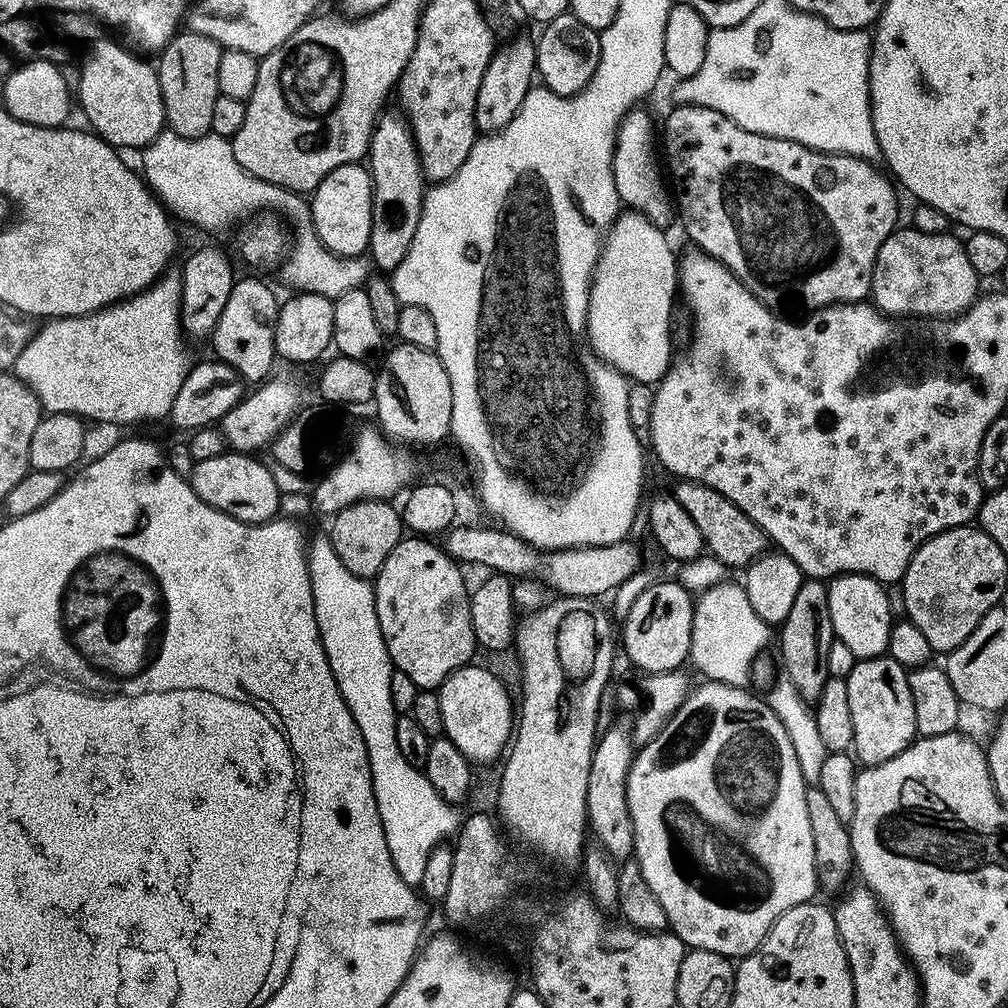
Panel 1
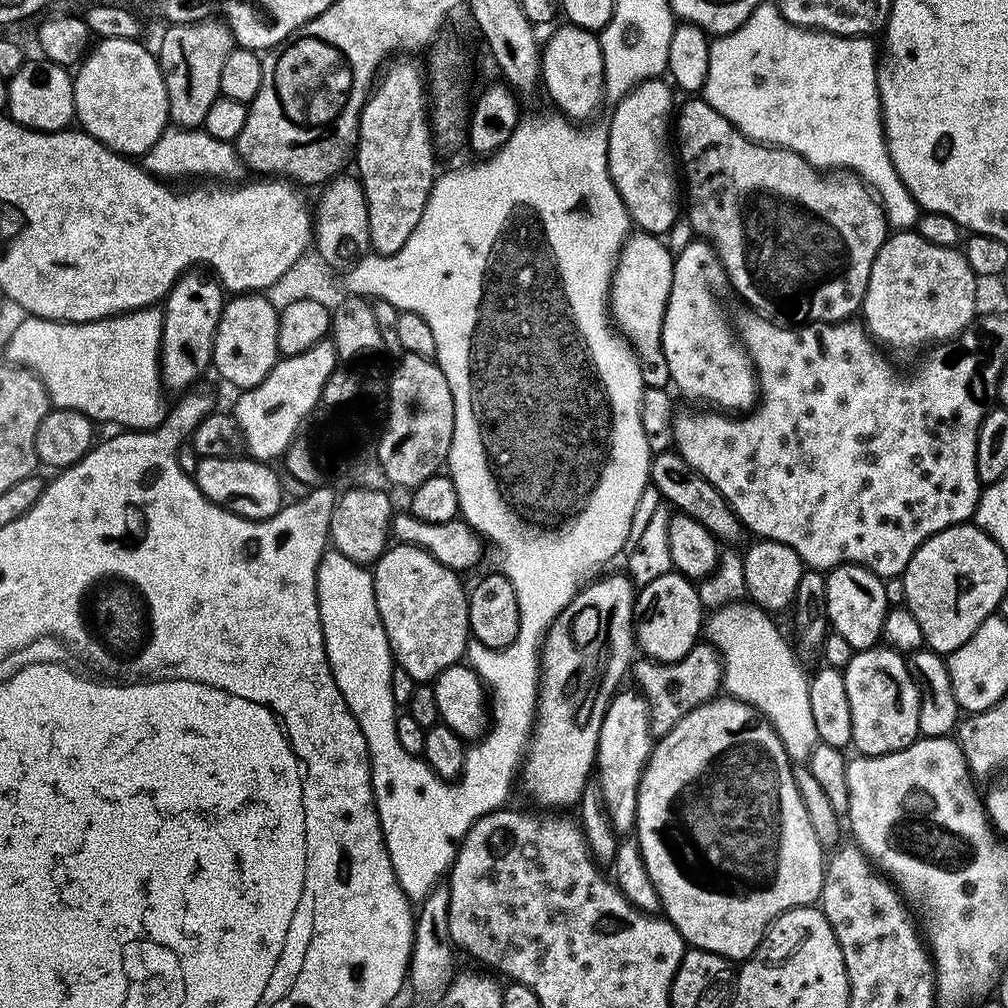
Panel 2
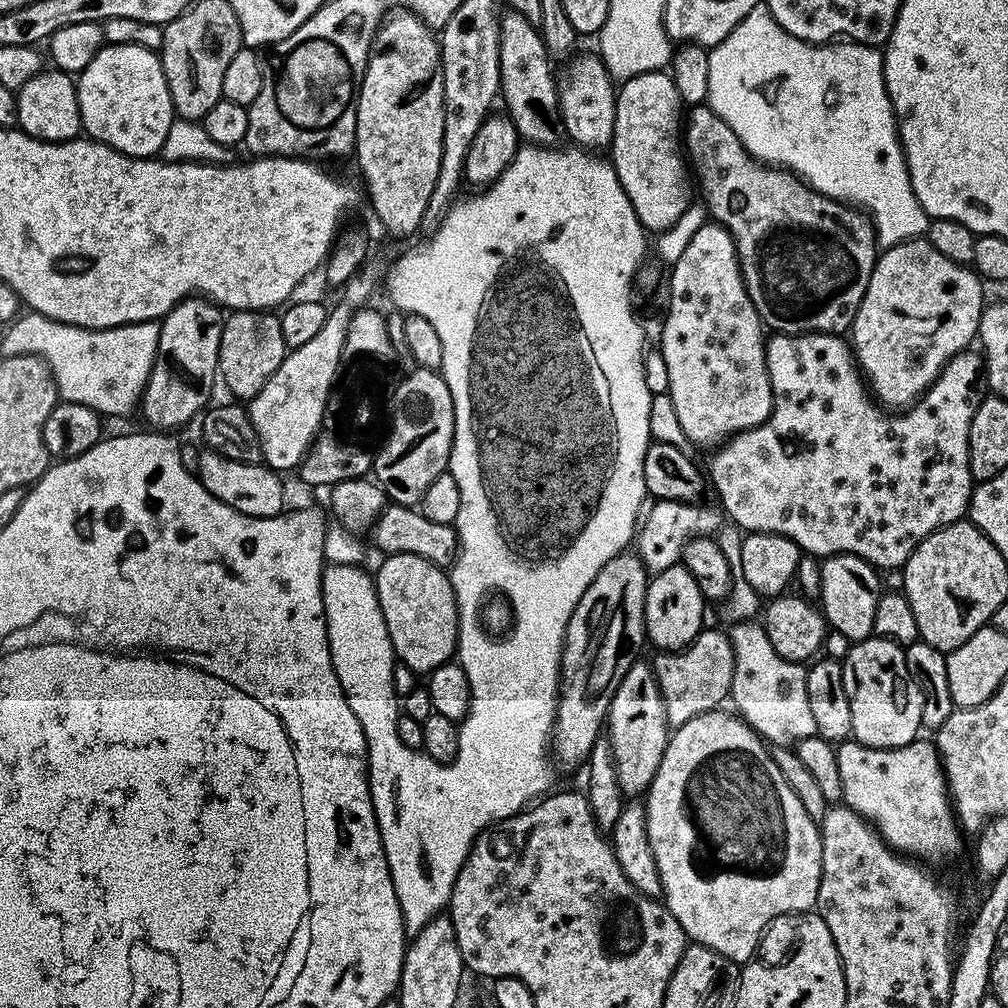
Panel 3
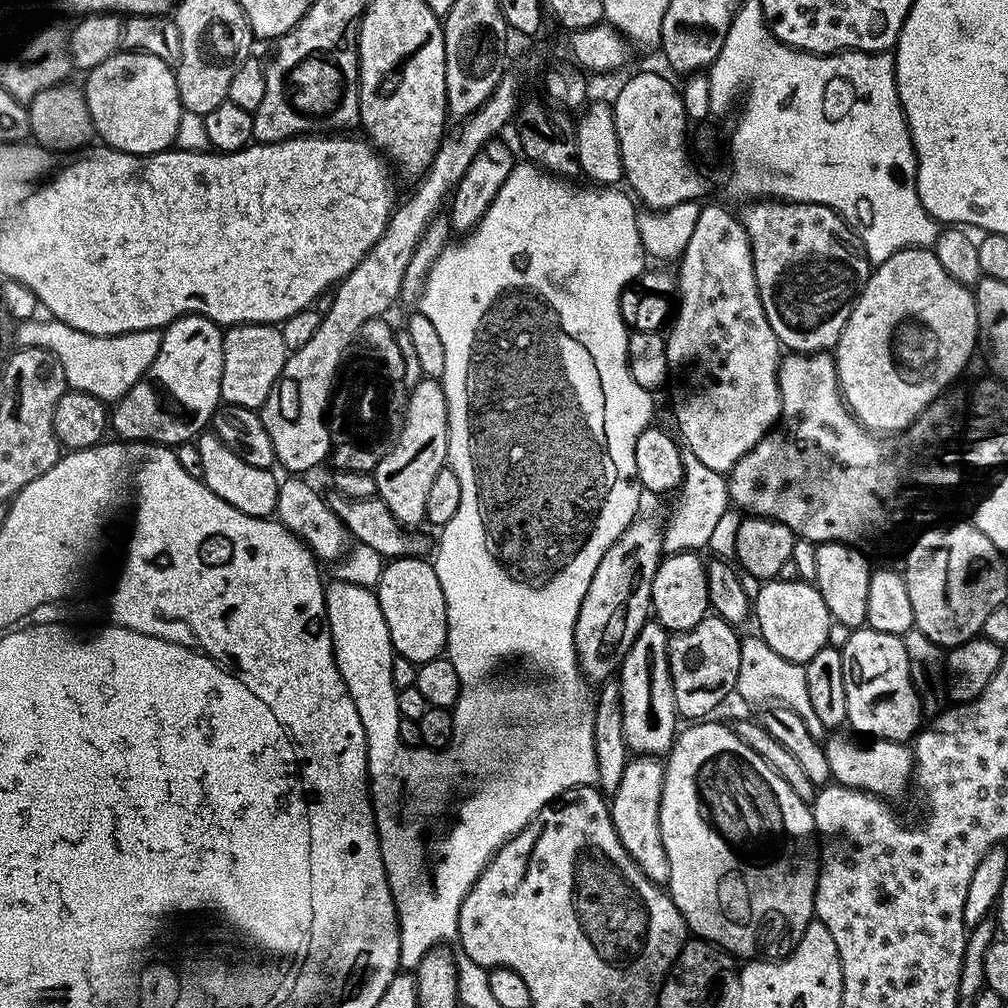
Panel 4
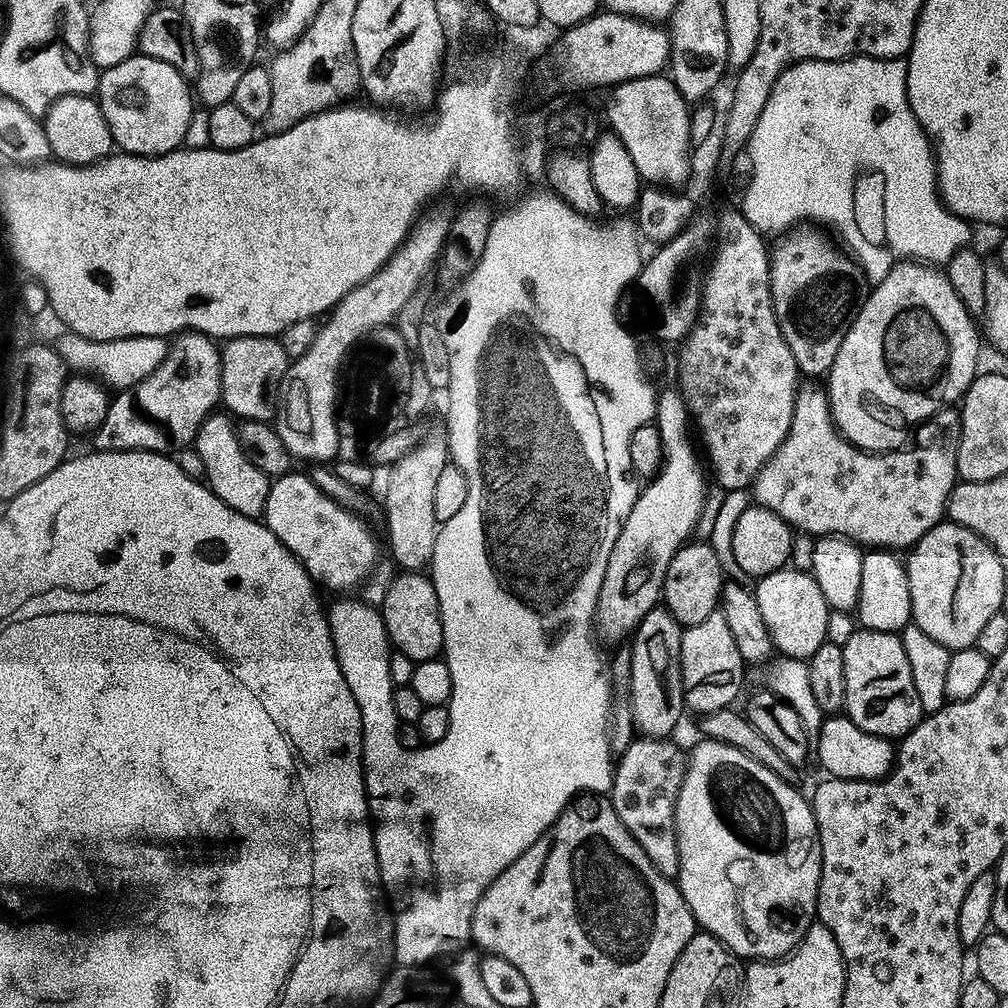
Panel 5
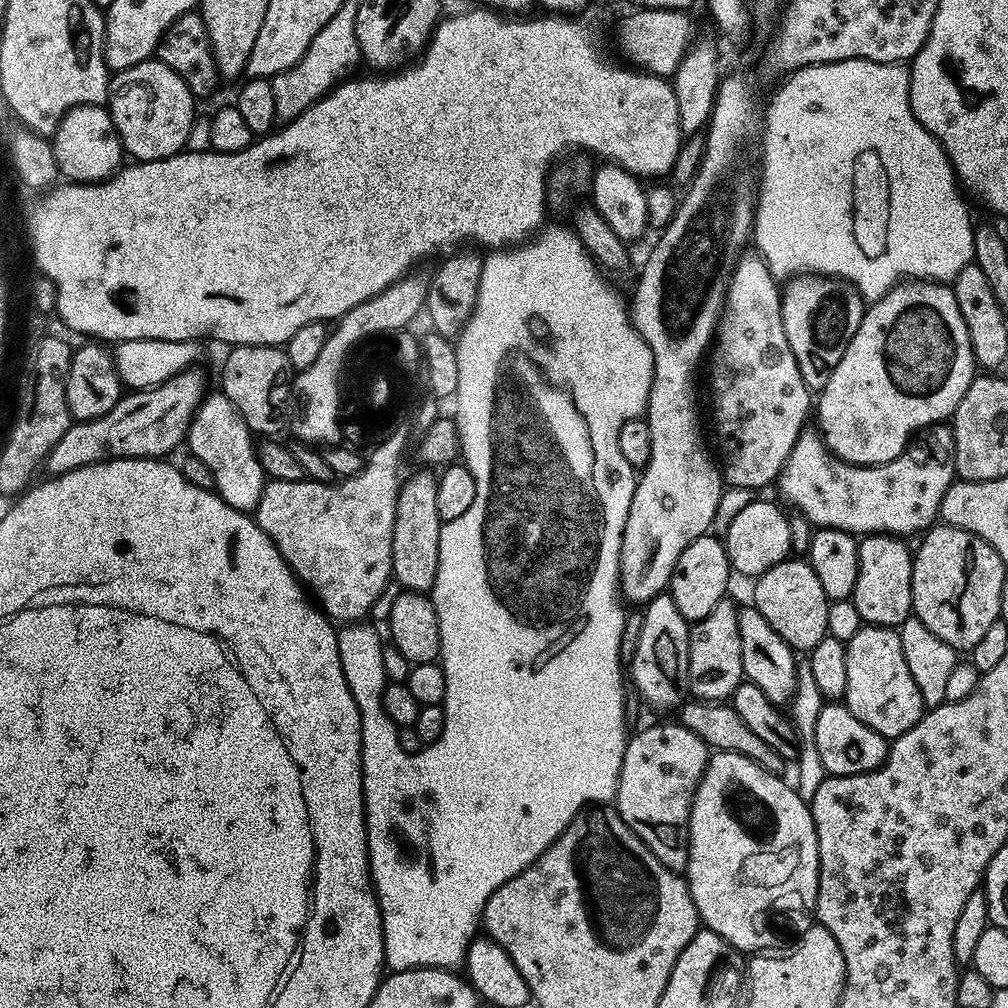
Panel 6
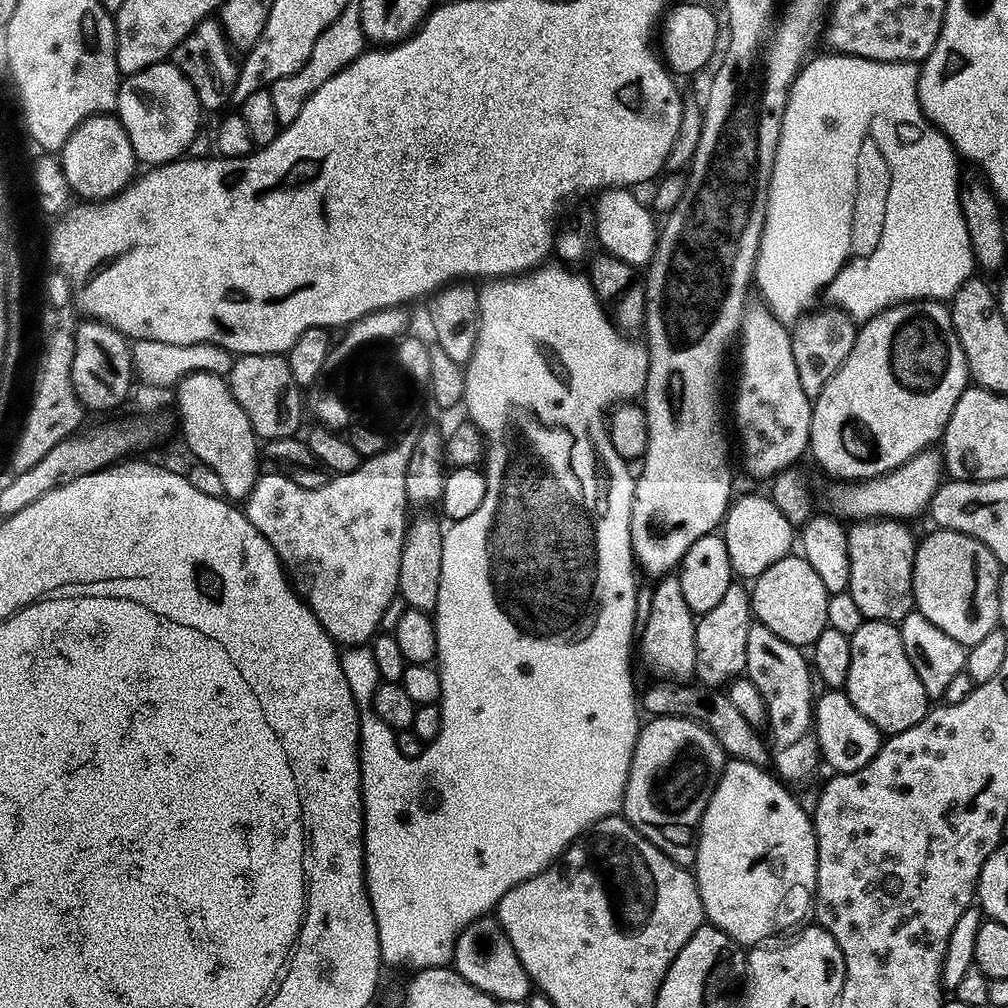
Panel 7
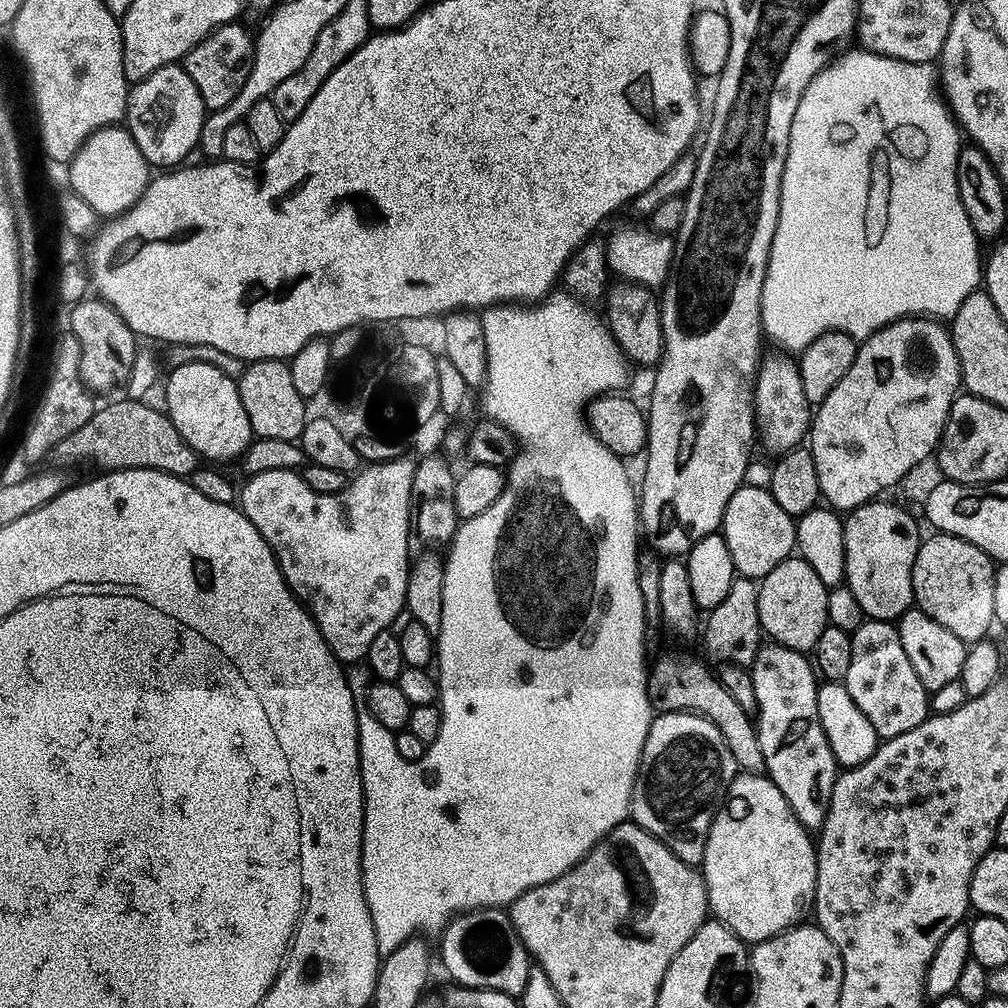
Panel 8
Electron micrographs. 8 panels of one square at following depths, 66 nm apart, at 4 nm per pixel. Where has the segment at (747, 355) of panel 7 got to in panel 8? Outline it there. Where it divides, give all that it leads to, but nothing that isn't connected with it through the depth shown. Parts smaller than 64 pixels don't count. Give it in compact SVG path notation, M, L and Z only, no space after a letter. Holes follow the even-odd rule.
M776 354L780 356L765 355L760 362L760 369L756 372L756 394L754 403L756 406L756 435L759 443L764 443L764 448L771 454L789 452L797 447L800 440L809 435L810 432L810 405L806 394L802 394L802 378L797 361L788 354Z

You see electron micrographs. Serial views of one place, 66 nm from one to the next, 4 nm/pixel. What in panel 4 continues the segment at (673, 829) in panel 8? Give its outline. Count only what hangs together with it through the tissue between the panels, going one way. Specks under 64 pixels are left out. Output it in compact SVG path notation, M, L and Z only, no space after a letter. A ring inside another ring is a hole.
M636 756L629 759L622 774L622 782L618 782L618 790L610 798L612 821L618 838L622 838L626 850L632 855L634 862L638 862L641 870L652 879L652 883L661 886L667 885L670 878L670 862L666 862L666 846L662 846L660 829L664 767L654 756Z

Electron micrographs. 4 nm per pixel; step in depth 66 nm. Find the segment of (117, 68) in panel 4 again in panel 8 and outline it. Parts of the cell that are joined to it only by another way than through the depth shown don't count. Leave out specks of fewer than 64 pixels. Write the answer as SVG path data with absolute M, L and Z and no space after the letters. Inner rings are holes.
M171 64L137 81L129 89L124 120L151 167L174 168L183 163L186 154L197 149L207 115L198 86L183 65Z

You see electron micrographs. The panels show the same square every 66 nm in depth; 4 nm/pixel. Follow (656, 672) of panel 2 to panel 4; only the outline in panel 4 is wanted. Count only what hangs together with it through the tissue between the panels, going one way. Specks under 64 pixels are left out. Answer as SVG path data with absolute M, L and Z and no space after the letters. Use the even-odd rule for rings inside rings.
M709 614L685 632L675 633L668 642L668 661L670 662L670 678L674 682L674 698L676 711L688 722L700 722L708 716L728 695L736 692L738 670L740 669L741 637L736 637L737 629L728 624L721 616Z

